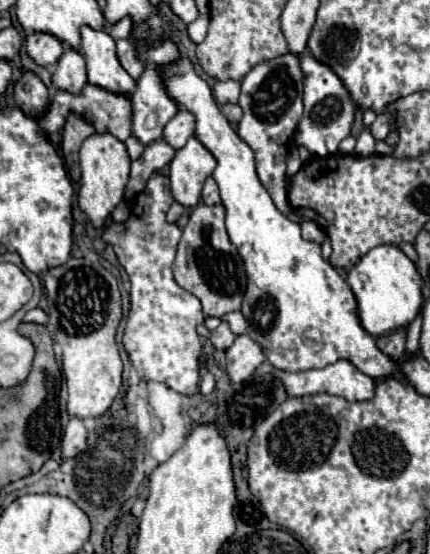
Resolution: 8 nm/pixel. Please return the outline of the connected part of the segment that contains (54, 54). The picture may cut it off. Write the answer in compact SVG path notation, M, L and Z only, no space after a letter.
M28 34L26 52L38 66L52 66L64 52L64 44L50 34Z

